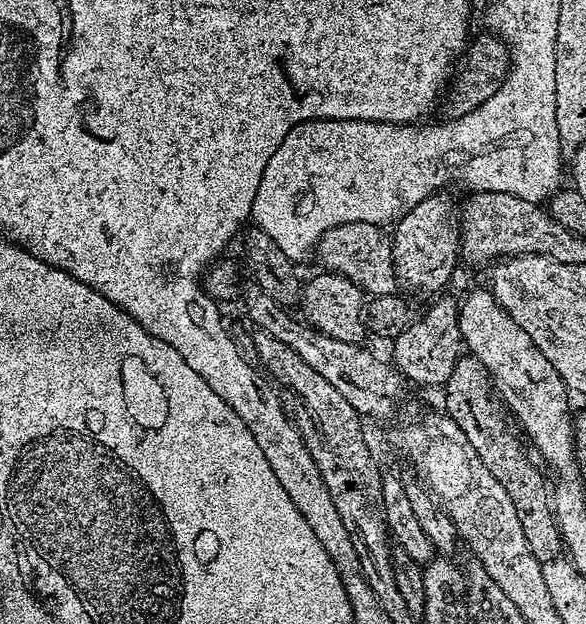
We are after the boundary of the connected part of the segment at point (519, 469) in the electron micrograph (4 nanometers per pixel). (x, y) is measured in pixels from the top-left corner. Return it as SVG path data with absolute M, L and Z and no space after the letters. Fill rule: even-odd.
M461 356L454 364L454 372L450 372L450 380L444 383L442 393L445 406L443 409L447 417L452 418L458 428L462 428L466 440L470 440L474 452L478 452L482 464L486 464L486 469L493 474L494 480L502 484L506 496L510 496L510 501L518 511L518 520L522 523L526 548L534 552L541 564L561 557L562 539L560 530L556 527L556 515L552 512L549 483L544 483L544 478L540 475L541 467L536 467L528 459L527 452L520 447L521 439L512 435L505 407L484 365L471 356Z

